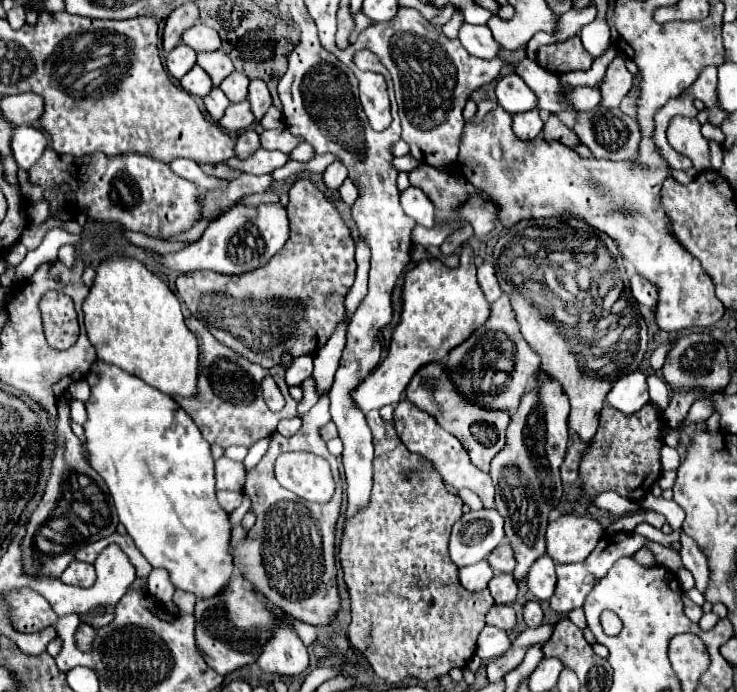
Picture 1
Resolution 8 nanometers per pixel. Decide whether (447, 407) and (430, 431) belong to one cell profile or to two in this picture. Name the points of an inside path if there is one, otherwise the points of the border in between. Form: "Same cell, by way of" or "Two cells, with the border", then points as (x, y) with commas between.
Two cells, with the border (406, 397), (411, 403), (430, 413), (438, 420), (438, 424), (445, 431), (457, 437), (466, 450)

